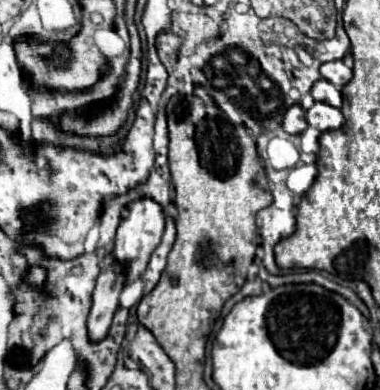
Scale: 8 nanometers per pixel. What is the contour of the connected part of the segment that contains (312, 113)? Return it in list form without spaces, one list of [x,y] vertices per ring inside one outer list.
[[[314,103],[306,111],[306,121],[310,127],[316,127],[318,131],[330,131],[330,129],[340,129],[344,127],[344,115],[340,109],[324,103]]]

